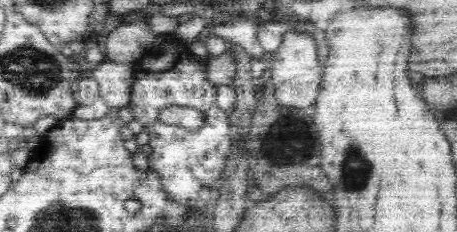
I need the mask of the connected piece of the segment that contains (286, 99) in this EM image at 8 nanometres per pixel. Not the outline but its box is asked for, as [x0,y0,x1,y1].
[270,31,324,111]

